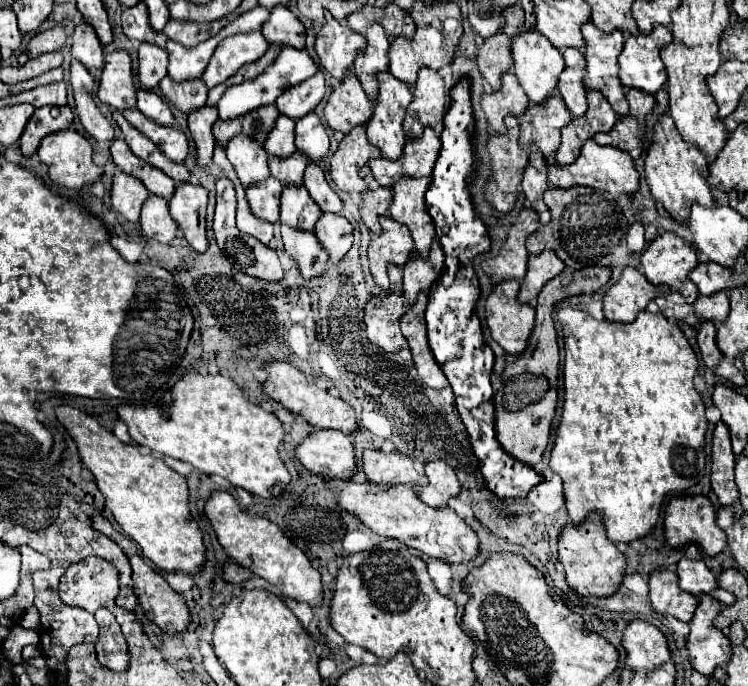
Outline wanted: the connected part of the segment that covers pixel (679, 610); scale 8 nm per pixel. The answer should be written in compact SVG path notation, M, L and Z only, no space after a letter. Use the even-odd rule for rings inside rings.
M655 569L649 577L649 601L655 611L673 615L675 619L689 623L697 607L697 597L685 593L677 585L677 575L669 569Z

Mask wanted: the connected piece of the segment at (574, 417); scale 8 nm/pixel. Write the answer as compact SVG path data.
M561 307L557 311L557 319L563 329L563 349L565 349L565 367L563 367L563 387L565 387L565 403L561 421L555 433L555 445L551 449L549 467L563 479L565 489L565 503L567 511L573 523L579 523L591 513L593 509L601 513L603 525L607 533L611 533L613 543L631 543L633 539L645 537L657 523L659 511L667 495L685 491L693 487L701 475L707 473L707 453L705 453L705 431L707 431L707 419L705 419L705 405L701 401L701 395L693 387L693 377L697 373L697 355L691 349L689 341L681 333L681 329L673 323L669 323L661 313L653 315L649 311L641 311L633 323L615 323L615 321L597 321L589 313L575 309L575 307Z

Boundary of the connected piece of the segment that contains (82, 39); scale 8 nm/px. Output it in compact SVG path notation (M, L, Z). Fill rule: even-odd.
M81 23L81 25L75 27L71 55L73 55L73 59L81 61L87 69L99 69L99 67L103 67L101 43L99 43L95 31L89 25Z

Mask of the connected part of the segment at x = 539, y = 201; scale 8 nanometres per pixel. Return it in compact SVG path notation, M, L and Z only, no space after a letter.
M533 149L531 155L529 155L529 163L523 171L521 189L523 189L525 197L531 201L533 209L537 211L541 225L547 225L549 219L551 219L549 209L543 203L543 191L547 187L549 187L549 183L547 183L547 171L545 171L545 157Z

